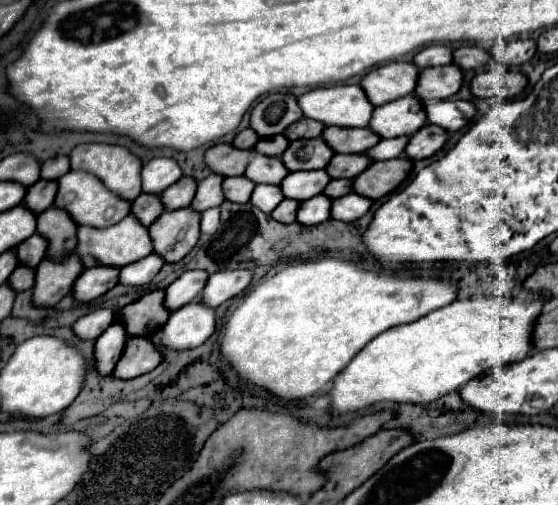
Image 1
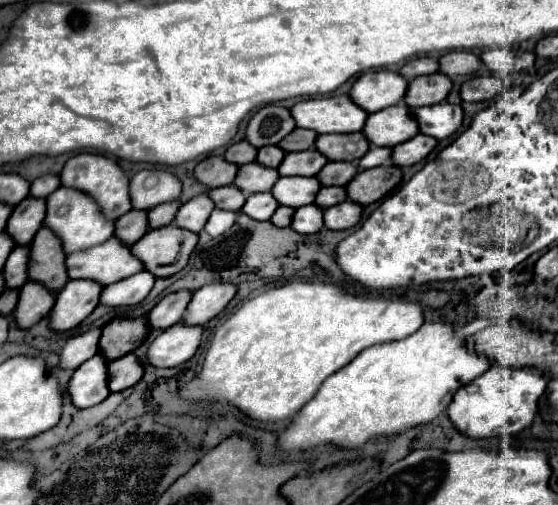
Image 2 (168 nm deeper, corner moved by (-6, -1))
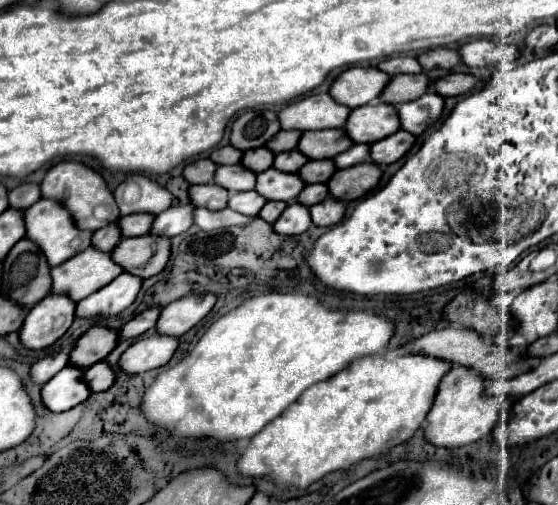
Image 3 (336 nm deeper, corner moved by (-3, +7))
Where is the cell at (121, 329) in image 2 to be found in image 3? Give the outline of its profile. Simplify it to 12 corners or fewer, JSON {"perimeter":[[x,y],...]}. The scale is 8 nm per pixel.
{"perimeter":[[92,326],[74,346],[70,364],[88,368],[120,342],[120,330]]}

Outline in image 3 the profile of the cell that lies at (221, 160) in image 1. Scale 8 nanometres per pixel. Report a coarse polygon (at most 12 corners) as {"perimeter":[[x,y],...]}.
{"perimeter":[[210,158],[186,164],[190,184],[210,184],[218,166]]}

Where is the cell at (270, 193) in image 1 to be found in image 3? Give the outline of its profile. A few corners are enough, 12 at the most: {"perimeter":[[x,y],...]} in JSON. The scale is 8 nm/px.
{"perimeter":[[256,190],[236,192],[228,200],[228,208],[258,216],[266,198]]}

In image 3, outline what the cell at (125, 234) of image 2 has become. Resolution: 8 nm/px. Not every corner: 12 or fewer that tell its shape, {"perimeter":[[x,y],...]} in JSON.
{"perimeter":[[116,222],[94,232],[92,244],[112,252],[122,238]]}

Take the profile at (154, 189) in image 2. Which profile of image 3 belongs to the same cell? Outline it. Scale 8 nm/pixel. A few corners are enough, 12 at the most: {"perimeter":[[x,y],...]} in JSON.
{"perimeter":[[144,174],[114,190],[122,216],[160,214],[174,196]]}

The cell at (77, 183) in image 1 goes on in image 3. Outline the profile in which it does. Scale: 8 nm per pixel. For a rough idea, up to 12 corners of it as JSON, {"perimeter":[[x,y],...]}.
{"perimeter":[[40,198],[24,212],[26,238],[50,266],[92,244],[56,200]]}

